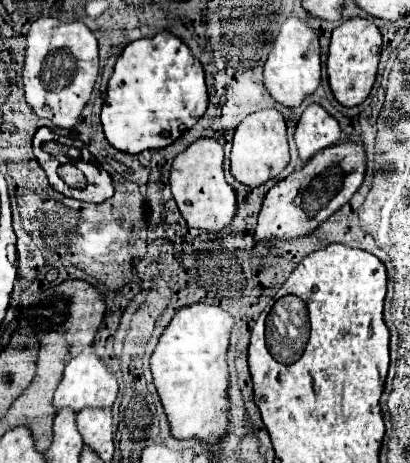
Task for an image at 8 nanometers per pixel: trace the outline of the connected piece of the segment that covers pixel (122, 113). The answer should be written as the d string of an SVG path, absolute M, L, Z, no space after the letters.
M170 31L132 41L116 61L102 105L102 127L108 143L124 153L160 149L178 139L204 115L208 93L202 63Z

